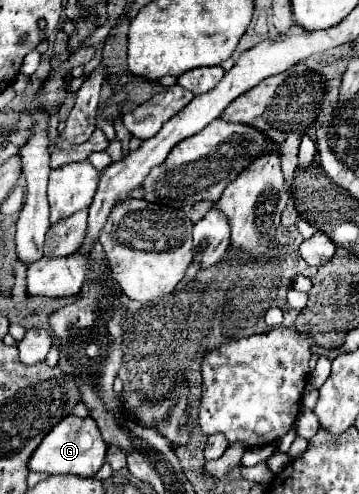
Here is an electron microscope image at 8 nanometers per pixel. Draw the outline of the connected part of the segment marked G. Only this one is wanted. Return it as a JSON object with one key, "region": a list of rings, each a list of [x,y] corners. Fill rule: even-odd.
{"region":[[[67,416],[63,418],[37,446],[29,460],[31,472],[47,472],[47,474],[75,474],[83,478],[91,478],[97,474],[97,470],[105,462],[107,444],[91,416],[79,418],[79,416]]]}

